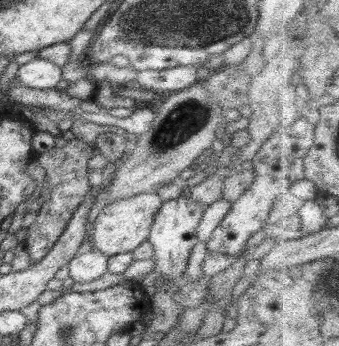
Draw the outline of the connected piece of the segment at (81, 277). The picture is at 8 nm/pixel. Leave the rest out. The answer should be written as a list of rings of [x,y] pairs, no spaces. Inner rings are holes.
[[[95,248],[83,250],[69,261],[68,268],[74,282],[91,282],[108,271],[108,256]]]

